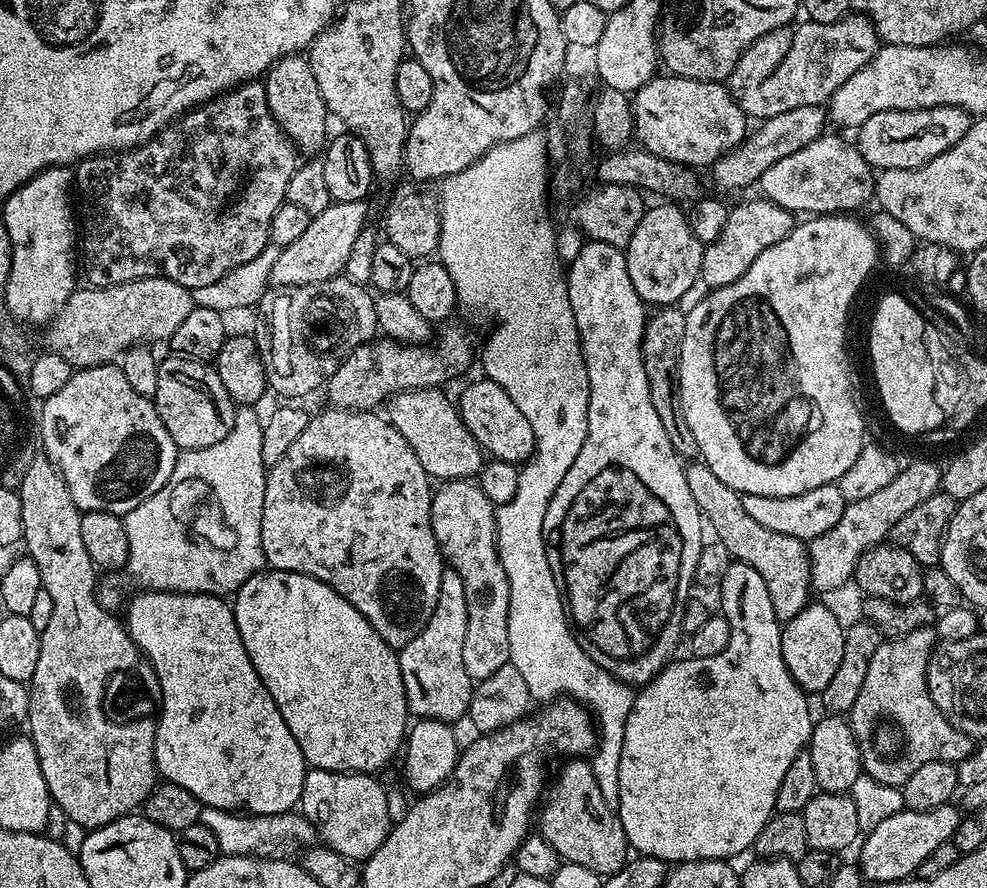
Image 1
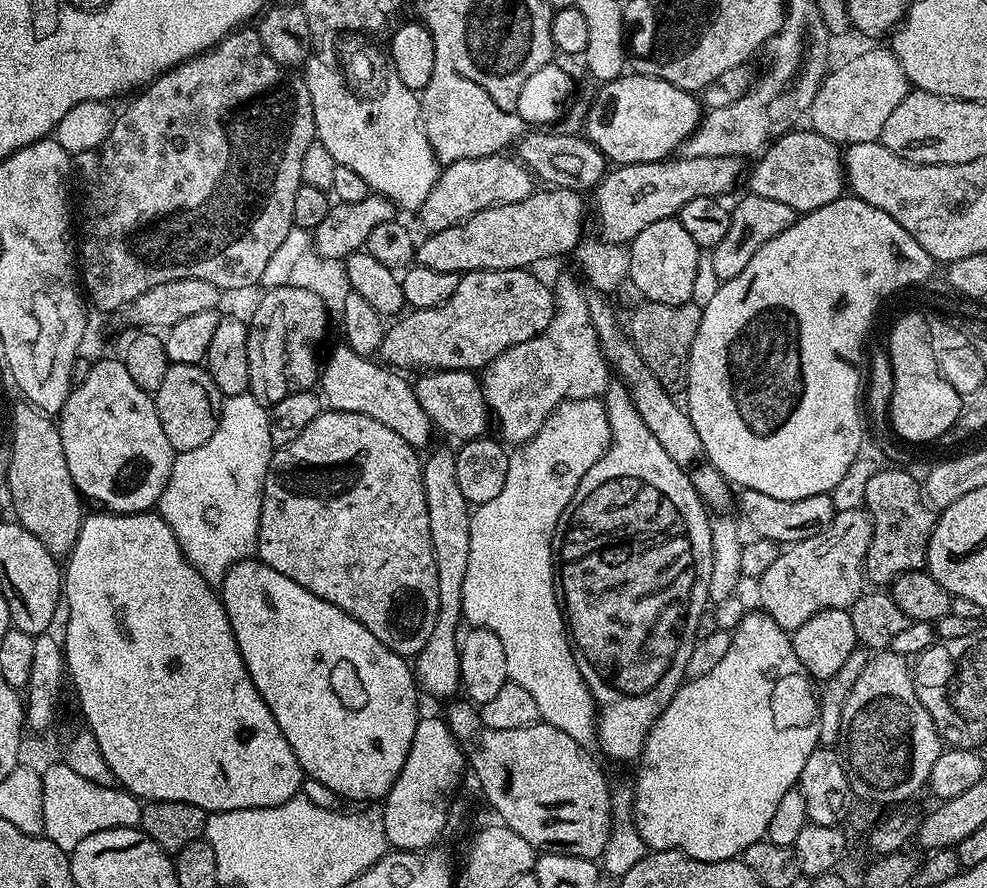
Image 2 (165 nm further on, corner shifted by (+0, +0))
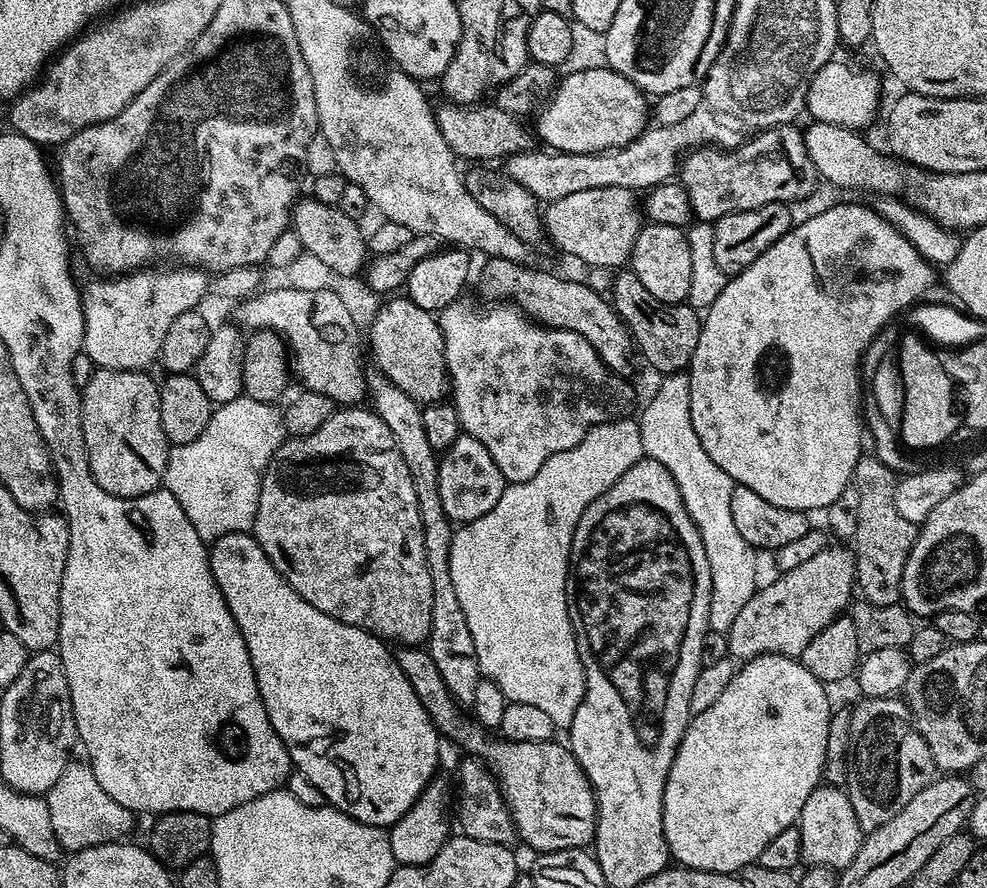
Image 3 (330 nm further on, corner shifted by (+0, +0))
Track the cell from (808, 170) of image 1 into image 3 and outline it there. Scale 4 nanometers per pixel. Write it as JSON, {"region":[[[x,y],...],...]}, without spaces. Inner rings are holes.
{"region":[[[795,123],[783,124],[777,128],[768,128],[765,132],[758,133],[746,143],[735,150],[705,146],[693,148],[691,152],[683,157],[678,168],[678,180],[683,184],[686,194],[690,198],[693,217],[697,221],[720,220],[726,214],[734,214],[742,210],[758,210],[758,206],[767,204],[795,205],[795,200],[804,200],[816,184],[821,183],[818,170],[814,161],[806,150],[803,131]]]}

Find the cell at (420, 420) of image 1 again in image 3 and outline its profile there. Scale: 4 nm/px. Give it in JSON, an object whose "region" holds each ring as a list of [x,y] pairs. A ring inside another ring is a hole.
{"region":[[[267,289],[237,303],[235,308],[234,320],[241,329],[271,330],[284,337],[291,371],[307,391],[326,394],[337,406],[356,406],[365,399],[362,359],[352,345],[356,326],[338,294],[327,290]]]}

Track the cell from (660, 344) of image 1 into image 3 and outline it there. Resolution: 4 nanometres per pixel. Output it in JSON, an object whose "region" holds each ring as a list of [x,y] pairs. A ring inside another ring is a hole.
{"region":[[[620,270],[615,273],[612,280],[610,299],[617,314],[624,319],[624,325],[632,333],[635,347],[648,359],[652,368],[657,368],[660,374],[682,372],[687,369],[694,358],[694,350],[698,346],[698,334],[702,316],[697,309],[692,308],[687,302],[671,304],[658,302],[646,286],[642,286],[638,274],[631,270]]]}

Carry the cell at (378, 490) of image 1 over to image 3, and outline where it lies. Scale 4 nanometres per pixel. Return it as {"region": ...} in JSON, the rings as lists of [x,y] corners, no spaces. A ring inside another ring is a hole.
{"region":[[[344,406],[332,413],[314,434],[293,436],[285,439],[280,448],[272,455],[272,461],[264,469],[262,486],[258,494],[258,510],[256,521],[251,530],[256,544],[288,577],[296,592],[302,598],[322,606],[322,610],[330,610],[338,618],[346,618],[358,626],[362,626],[374,638],[396,646],[415,647],[425,643],[430,630],[430,566],[426,558],[426,542],[424,527],[418,510],[418,494],[414,494],[414,482],[410,470],[406,470],[406,462],[402,462],[402,454],[398,454],[398,446],[394,442],[394,434],[390,434],[386,422],[378,418],[368,406]]]}

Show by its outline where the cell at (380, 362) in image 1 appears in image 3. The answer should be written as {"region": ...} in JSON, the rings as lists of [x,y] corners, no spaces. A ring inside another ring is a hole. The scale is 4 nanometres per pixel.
{"region":[[[489,259],[488,265],[480,272],[480,292],[488,302],[511,302],[523,313],[529,321],[543,326],[545,329],[556,329],[558,331],[574,331],[602,358],[602,362],[611,370],[617,372],[619,376],[631,377],[632,372],[632,352],[634,356],[634,341],[632,333],[624,325],[624,319],[617,314],[612,306],[612,301],[607,295],[599,296],[588,284],[583,284],[580,280],[567,280],[564,276],[555,276],[552,272],[543,272],[540,266],[528,267],[525,264],[515,264],[513,261]]]}

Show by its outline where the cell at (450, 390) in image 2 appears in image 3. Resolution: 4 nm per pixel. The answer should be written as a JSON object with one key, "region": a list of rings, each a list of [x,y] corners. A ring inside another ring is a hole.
{"region":[[[396,298],[381,303],[377,316],[366,329],[368,344],[372,347],[371,363],[379,366],[394,386],[406,390],[420,405],[441,403],[449,395],[450,381],[440,321],[433,313],[422,310],[422,306],[414,306],[412,300],[392,299]]]}

